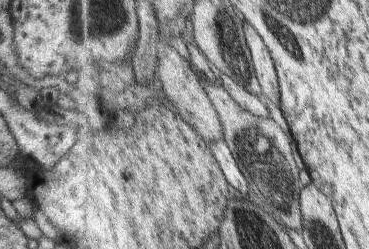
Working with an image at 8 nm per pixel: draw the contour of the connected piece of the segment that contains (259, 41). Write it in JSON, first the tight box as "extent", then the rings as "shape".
{"extent":[244,21,281,106],"shape":[[[244,21],[246,45],[252,56],[254,71],[262,89],[263,98],[269,99],[277,106],[281,103],[281,87],[275,61],[265,40],[251,23]]]}

